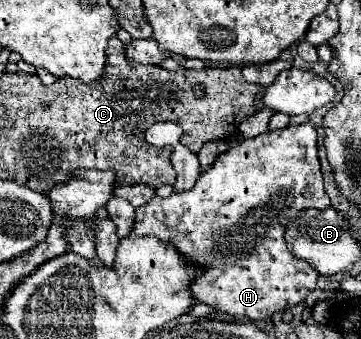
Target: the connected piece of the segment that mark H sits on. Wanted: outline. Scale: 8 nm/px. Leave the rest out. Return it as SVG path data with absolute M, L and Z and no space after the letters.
M305 122L247 138L235 148L219 154L217 160L199 174L191 190L173 192L167 198L153 196L147 204L135 210L131 234L153 234L161 242L169 242L183 258L189 258L197 268L203 270L189 290L195 302L211 306L211 310L217 314L259 320L297 306L311 290L315 290L319 272L313 264L289 252L285 244L285 230L289 220L301 210L329 208L329 204L331 202L323 188L323 176L317 158L317 132L311 122Z

